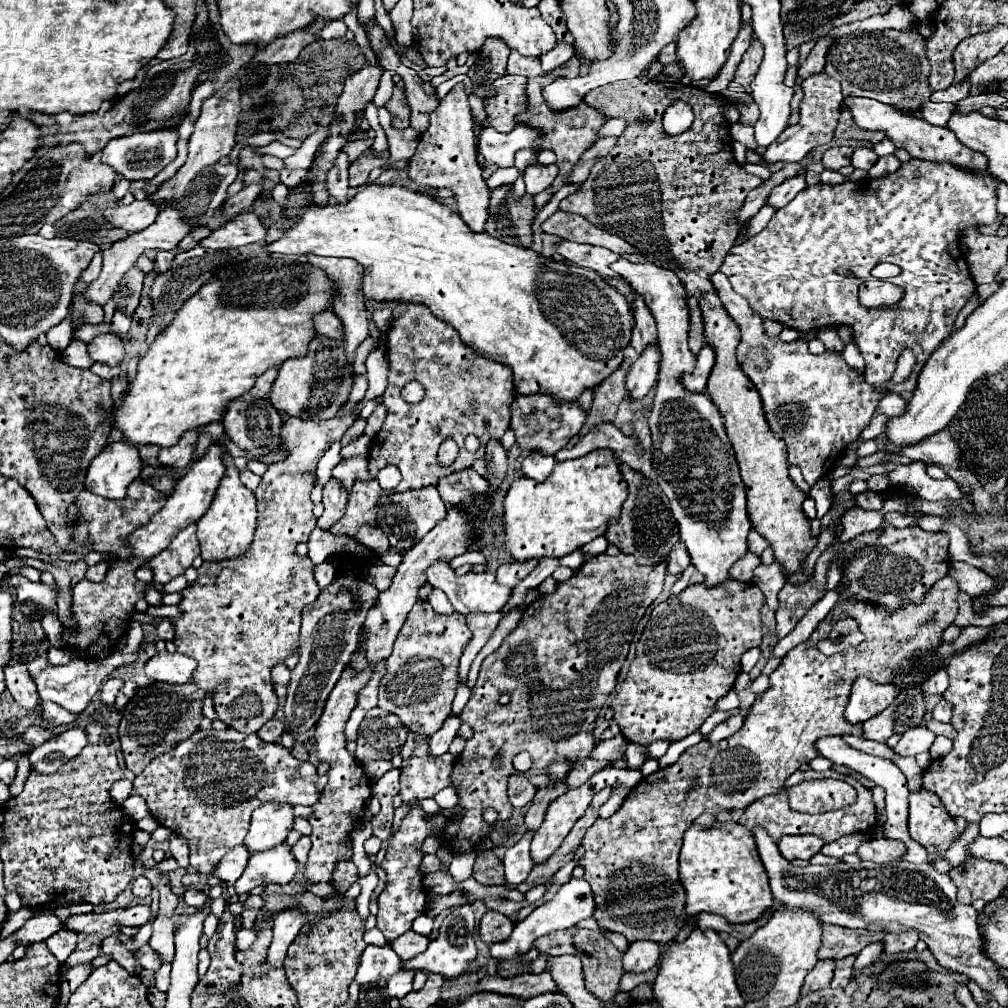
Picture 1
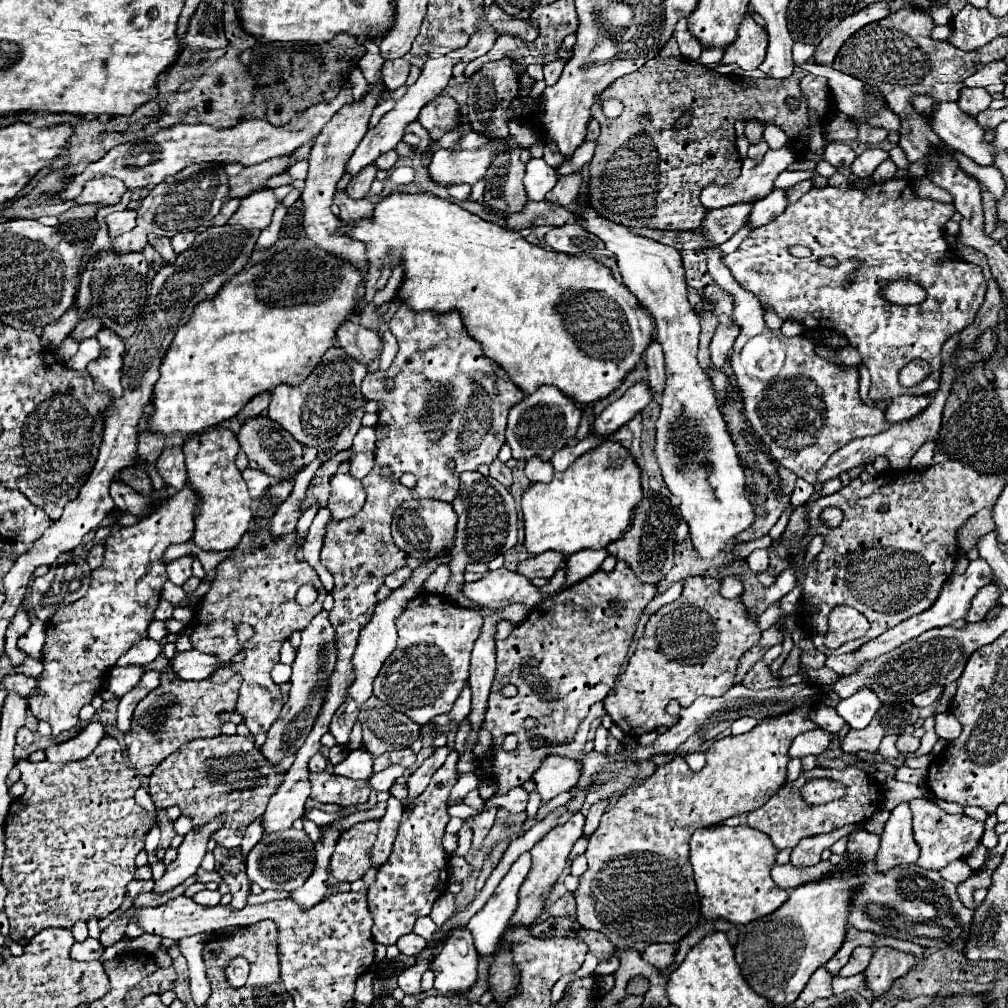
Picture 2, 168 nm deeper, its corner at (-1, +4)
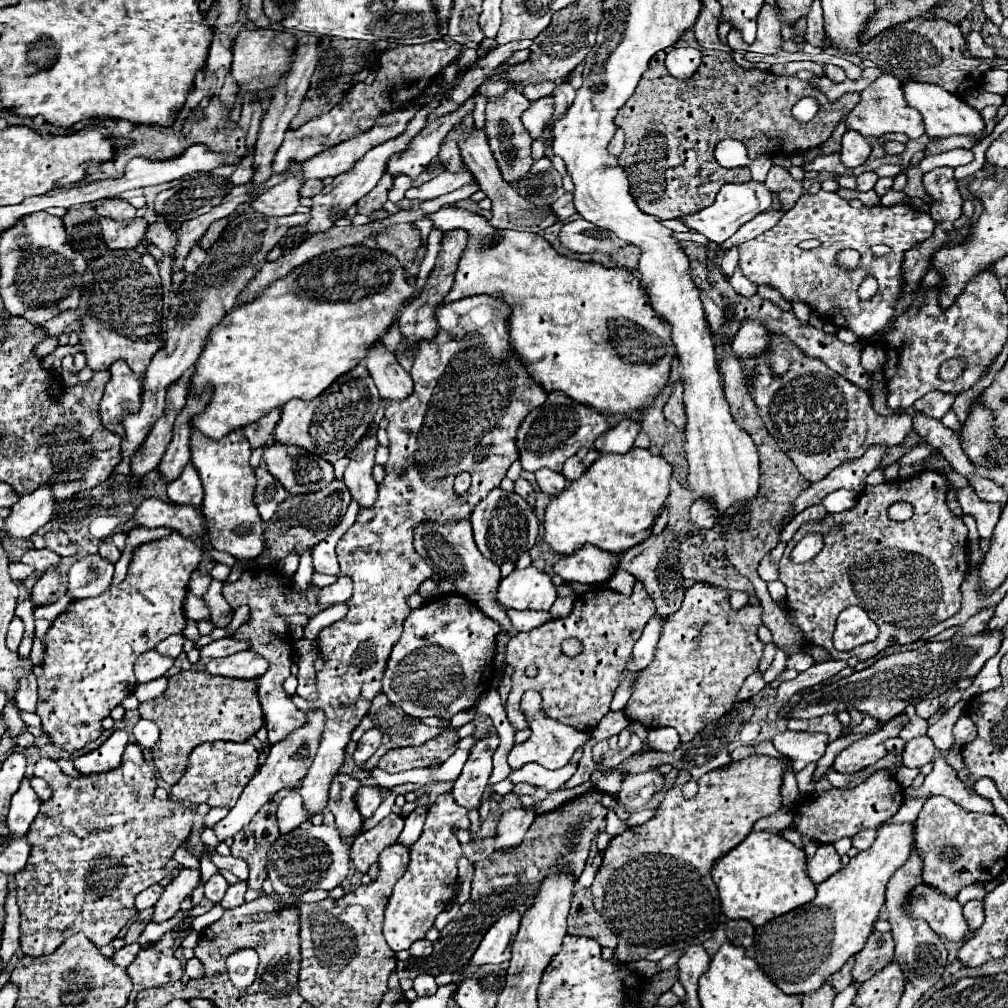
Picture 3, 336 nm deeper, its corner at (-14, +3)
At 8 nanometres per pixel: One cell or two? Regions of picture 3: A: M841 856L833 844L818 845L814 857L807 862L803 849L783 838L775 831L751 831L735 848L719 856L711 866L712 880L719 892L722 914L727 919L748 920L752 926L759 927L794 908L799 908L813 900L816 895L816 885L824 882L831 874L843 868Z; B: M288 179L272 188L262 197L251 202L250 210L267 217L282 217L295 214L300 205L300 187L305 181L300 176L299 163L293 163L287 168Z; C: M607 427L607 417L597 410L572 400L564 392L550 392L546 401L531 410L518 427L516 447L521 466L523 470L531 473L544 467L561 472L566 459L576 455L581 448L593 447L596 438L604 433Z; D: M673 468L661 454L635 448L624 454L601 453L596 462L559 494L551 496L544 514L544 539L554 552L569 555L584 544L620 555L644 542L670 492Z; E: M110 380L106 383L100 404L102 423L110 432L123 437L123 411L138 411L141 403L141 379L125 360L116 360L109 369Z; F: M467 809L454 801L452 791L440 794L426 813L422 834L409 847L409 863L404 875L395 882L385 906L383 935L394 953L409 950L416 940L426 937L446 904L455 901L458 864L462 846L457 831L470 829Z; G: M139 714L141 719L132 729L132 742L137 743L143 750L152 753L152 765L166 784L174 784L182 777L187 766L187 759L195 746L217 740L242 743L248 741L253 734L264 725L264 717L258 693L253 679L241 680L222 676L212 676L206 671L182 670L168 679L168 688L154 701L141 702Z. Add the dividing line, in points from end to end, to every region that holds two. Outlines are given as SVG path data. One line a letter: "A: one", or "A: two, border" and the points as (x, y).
A: two, border (807, 862), (807, 875), (815, 885)
B: one
C: one
D: one
E: one
F: one
G: two, border (141, 719), (149, 719), (158, 728), (158, 737), (151, 748)

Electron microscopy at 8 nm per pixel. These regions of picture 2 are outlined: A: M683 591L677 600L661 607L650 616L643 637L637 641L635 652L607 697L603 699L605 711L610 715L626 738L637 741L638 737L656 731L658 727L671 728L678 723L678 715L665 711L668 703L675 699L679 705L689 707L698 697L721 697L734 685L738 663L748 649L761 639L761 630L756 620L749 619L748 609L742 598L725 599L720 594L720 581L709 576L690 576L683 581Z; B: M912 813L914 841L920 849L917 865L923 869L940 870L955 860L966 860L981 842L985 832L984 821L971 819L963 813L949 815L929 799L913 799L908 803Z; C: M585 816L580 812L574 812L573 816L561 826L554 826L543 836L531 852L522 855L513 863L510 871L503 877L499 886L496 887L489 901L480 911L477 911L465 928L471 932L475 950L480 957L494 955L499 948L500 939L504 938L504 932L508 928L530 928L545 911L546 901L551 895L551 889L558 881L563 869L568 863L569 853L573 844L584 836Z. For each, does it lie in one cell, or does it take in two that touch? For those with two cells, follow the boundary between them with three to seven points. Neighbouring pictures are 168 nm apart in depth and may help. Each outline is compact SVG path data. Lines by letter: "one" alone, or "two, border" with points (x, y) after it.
A: one
B: one
C: two, border (530, 852), (531, 863), (518, 889), (516, 908), (509, 917), (508, 927)

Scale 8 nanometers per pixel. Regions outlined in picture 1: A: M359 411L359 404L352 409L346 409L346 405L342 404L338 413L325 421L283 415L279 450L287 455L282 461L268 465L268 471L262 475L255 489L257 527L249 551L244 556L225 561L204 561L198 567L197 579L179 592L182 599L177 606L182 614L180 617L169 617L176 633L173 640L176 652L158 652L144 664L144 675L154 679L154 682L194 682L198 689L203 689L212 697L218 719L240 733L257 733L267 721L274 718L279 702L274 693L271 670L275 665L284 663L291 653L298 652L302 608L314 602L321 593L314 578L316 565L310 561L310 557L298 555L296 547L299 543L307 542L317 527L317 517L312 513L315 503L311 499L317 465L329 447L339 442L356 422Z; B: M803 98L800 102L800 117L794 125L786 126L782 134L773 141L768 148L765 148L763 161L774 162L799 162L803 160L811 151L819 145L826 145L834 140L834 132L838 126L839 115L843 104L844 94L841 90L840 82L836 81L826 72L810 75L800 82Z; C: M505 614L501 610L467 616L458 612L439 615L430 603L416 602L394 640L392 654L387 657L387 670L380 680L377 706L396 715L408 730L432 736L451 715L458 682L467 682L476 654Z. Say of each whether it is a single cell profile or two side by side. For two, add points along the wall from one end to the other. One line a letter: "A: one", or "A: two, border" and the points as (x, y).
A: two, border (176, 652), (181, 652), (195, 660), (196, 666), (191, 675), (191, 681)
B: one
C: two, border (465, 616), (471, 637), (463, 648), (458, 661), (459, 681)

